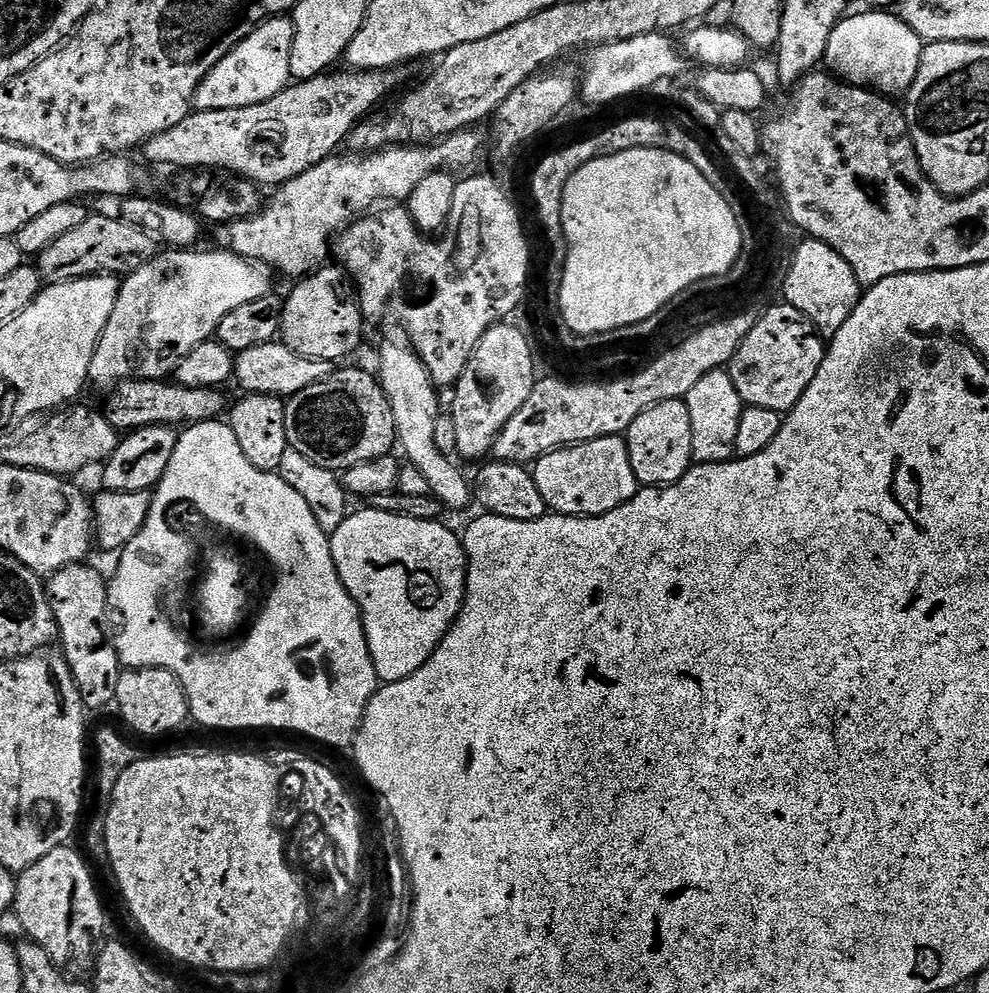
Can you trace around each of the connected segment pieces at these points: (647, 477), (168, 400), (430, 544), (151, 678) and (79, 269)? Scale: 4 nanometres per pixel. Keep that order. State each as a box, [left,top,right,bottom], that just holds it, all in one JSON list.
[[626,400,694,485],[106,380,226,434],[330,506,468,685],[114,668,189,736],[38,214,153,284]]

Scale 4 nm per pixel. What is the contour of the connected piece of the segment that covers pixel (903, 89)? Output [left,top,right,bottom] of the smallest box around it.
[823,10,925,98]

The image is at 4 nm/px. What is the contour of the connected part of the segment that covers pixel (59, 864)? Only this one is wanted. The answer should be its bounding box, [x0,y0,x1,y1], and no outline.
[14,846,104,970]

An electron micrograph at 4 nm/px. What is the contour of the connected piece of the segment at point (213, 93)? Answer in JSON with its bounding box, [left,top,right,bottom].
[192,15,294,112]

